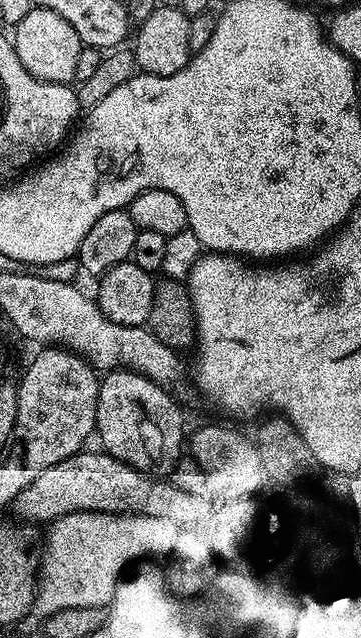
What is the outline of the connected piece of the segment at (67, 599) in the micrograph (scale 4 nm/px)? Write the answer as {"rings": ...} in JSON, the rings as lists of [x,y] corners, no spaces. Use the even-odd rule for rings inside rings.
{"rings":[[[72,512],[58,517],[48,528],[49,533],[45,536],[45,561],[42,564],[40,561],[39,564],[37,594],[33,597],[31,609],[32,615],[37,615],[38,618],[46,618],[56,611],[76,607],[106,607],[112,602],[115,586],[126,569],[138,562],[157,558],[153,556],[164,557],[172,553],[175,535],[174,525],[163,518],[135,516],[123,512]]]}

